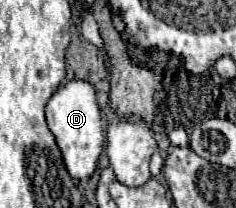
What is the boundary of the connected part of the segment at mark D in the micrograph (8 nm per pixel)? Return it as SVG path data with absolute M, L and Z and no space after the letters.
M72 79L60 85L46 105L46 121L56 137L70 177L88 179L94 173L98 157L104 149L104 123L102 111L96 103L94 85L82 79Z

